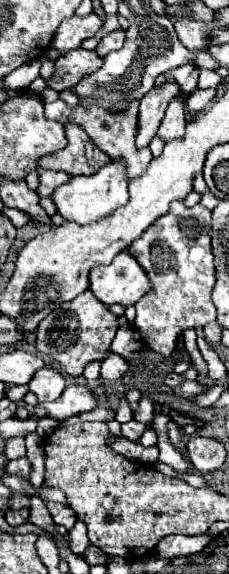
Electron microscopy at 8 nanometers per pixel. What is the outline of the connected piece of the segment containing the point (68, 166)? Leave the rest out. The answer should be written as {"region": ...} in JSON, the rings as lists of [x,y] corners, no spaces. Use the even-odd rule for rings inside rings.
{"region":[[[69,123],[65,125],[65,133],[69,139],[69,145],[61,151],[57,151],[51,157],[43,157],[39,161],[41,169],[55,169],[55,171],[65,171],[69,175],[93,175],[97,173],[99,167],[107,165],[111,159],[93,145],[89,135],[75,125]]]}

